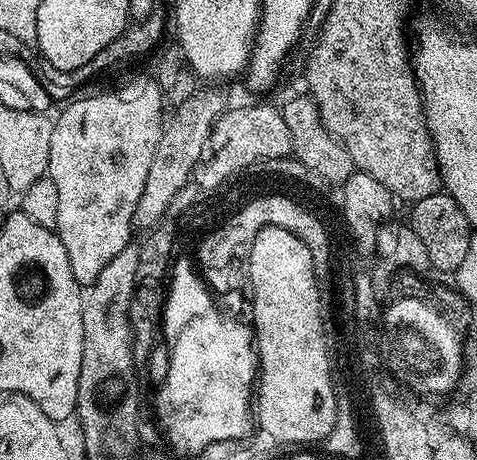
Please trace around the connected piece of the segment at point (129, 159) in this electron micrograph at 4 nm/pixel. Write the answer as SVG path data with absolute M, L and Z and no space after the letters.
M149 75L142 76L139 80L130 80L119 92L102 92L99 96L86 96L83 100L78 100L75 104L70 104L58 116L58 121L53 121L50 129L50 153L48 162L50 163L48 175L52 183L56 186L56 222L57 234L60 242L64 242L64 250L68 250L68 262L72 266L72 274L77 278L79 285L87 286L93 283L95 278L104 270L114 258L120 256L127 243L130 241L132 229L135 227L135 212L137 204L144 198L142 191L147 191L148 170L154 161L154 152L158 148L158 143L162 137L164 127L164 116L162 120L162 95L164 89Z

